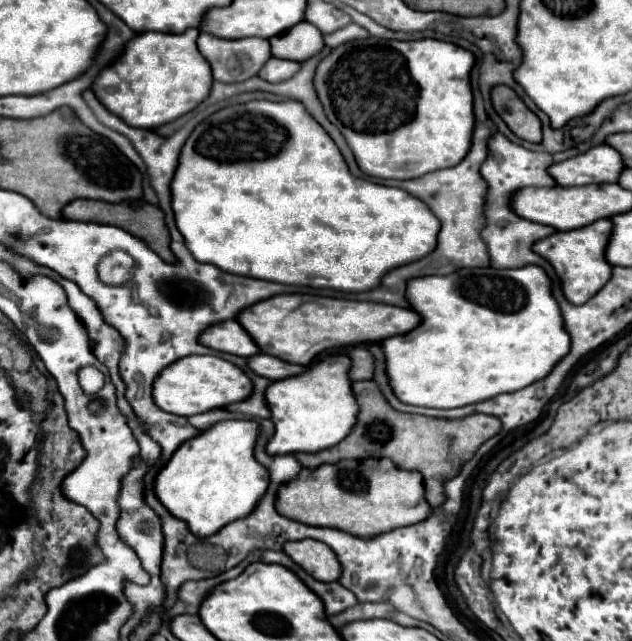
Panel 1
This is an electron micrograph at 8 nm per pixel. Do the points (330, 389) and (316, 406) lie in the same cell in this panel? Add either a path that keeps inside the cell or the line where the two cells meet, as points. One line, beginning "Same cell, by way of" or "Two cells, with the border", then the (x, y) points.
Same cell, by way of (320, 405)

